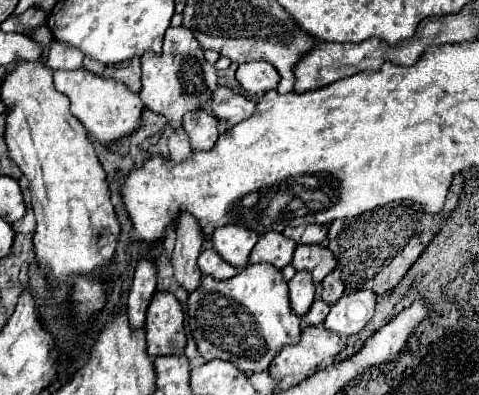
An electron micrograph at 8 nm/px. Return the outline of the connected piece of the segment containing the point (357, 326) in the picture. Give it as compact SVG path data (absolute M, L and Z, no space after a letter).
M360 290L340 298L324 322L326 330L332 330L340 336L358 334L372 318L376 304L376 294L372 290Z

